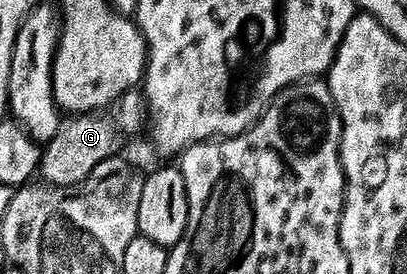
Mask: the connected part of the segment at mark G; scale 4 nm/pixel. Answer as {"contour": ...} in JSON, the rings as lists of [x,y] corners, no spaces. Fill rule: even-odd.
{"contour":[[[130,91],[118,97],[104,111],[62,116],[55,135],[51,135],[51,139],[44,142],[39,166],[40,180],[51,185],[74,185],[87,179],[87,175],[91,175],[91,171],[95,171],[95,167],[99,167],[103,159],[118,156],[122,152],[121,144],[124,143],[125,137],[139,132],[141,124],[143,129],[146,121],[145,99],[137,91]]]}

